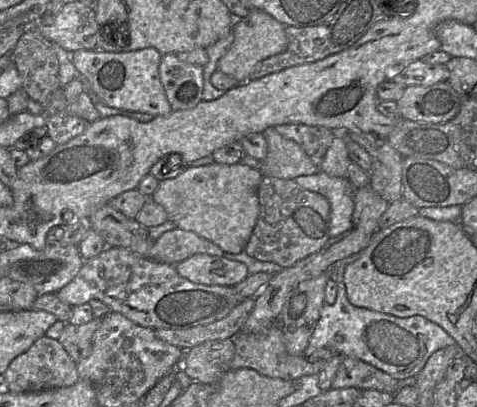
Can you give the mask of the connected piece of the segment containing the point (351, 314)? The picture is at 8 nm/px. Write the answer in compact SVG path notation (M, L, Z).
M358 255L347 257L329 268L330 280L337 285L336 301L332 305L323 305L320 319L303 354L310 355L319 349L328 349L342 357L362 360L397 381L415 378L434 352L455 345L456 342L440 326L424 317L399 318L352 305L346 295L343 276L346 265L357 257Z

